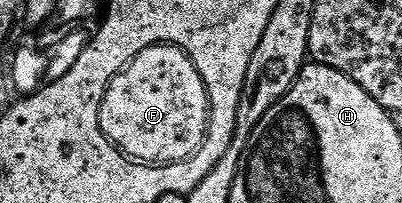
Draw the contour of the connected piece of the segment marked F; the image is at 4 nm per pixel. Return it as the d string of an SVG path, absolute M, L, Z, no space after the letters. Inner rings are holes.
M139 66L126 67L107 86L99 106L101 133L112 141L123 139L118 144L120 153L144 170L167 170L191 163L207 147L203 139L205 81L198 77L159 79L157 68Z

